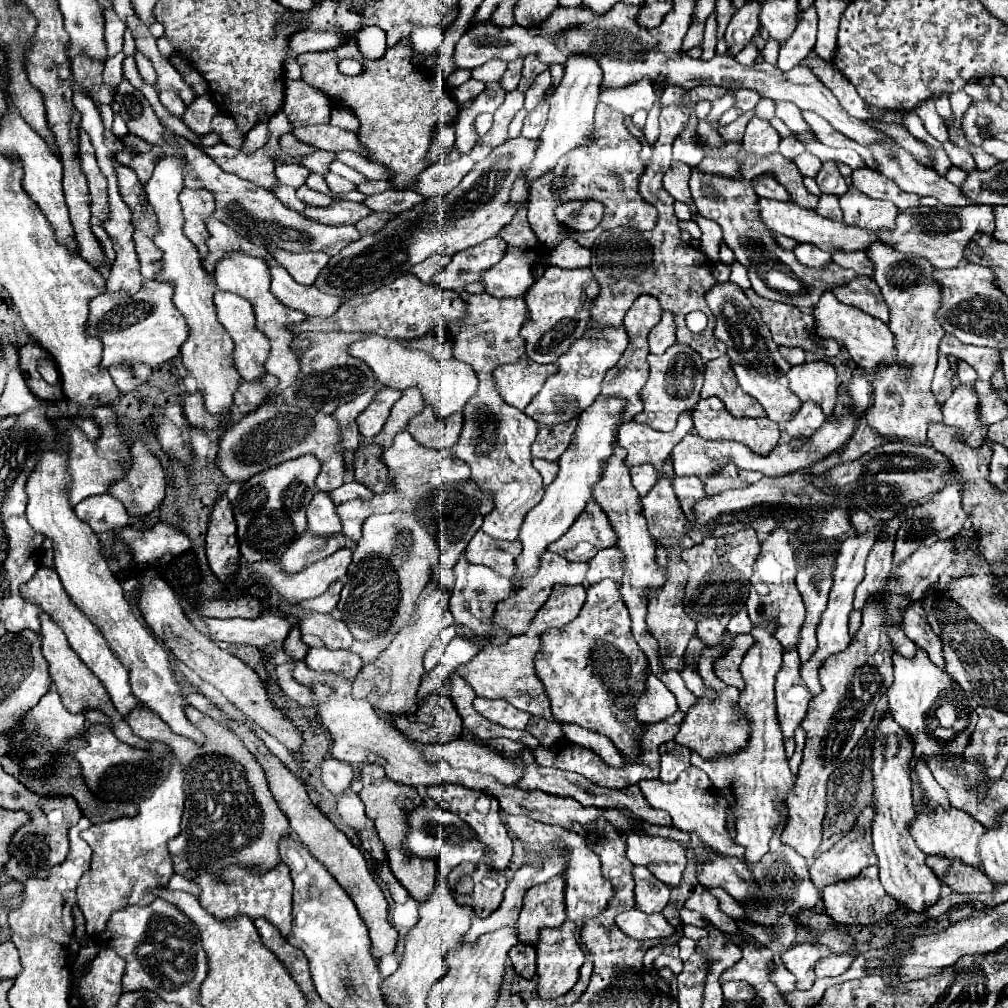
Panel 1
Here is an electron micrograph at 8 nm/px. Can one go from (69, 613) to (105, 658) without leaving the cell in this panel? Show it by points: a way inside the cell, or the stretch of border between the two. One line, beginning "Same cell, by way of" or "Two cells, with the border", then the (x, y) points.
Same cell, by way of (74, 617)

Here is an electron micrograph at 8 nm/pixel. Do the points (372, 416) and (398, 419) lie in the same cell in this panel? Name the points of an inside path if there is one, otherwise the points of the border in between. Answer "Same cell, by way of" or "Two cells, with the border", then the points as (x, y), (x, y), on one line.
Two cells, with the border (373, 440), (384, 428), (392, 406), (399, 400), (402, 391)

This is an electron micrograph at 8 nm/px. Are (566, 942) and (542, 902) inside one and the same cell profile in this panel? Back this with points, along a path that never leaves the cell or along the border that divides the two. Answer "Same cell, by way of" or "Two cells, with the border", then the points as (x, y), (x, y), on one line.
Two cells, with the border (536, 947), (538, 945), (540, 932), (543, 929), (559, 928), (567, 919)

